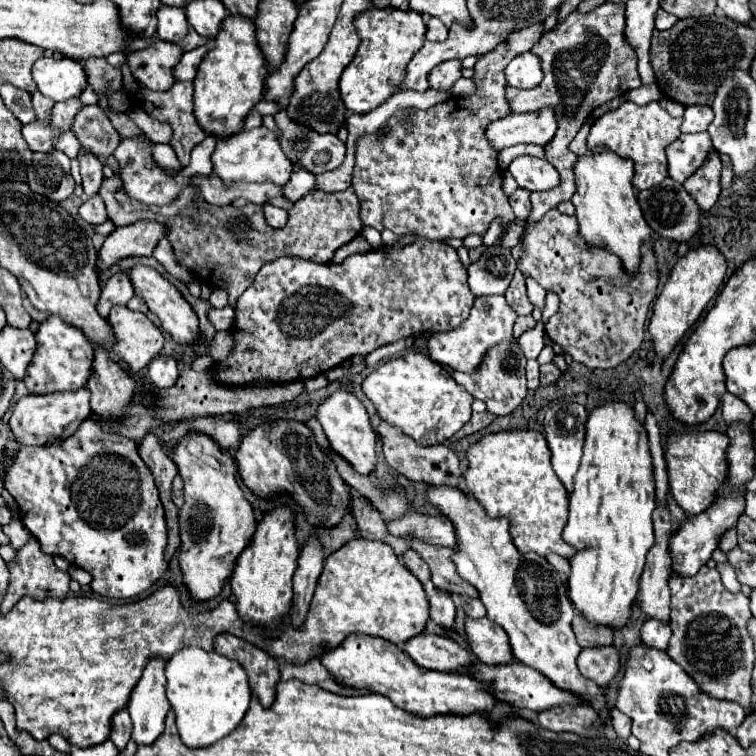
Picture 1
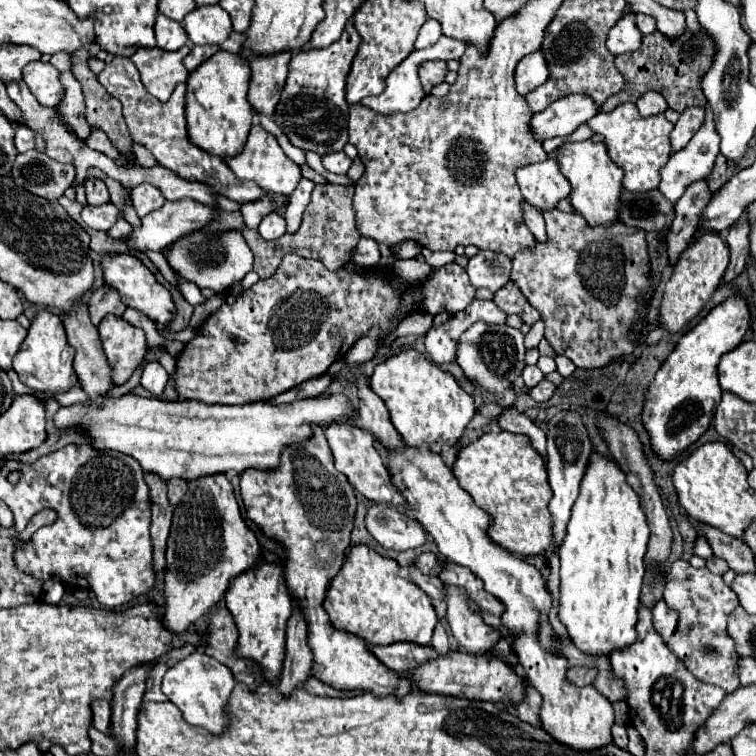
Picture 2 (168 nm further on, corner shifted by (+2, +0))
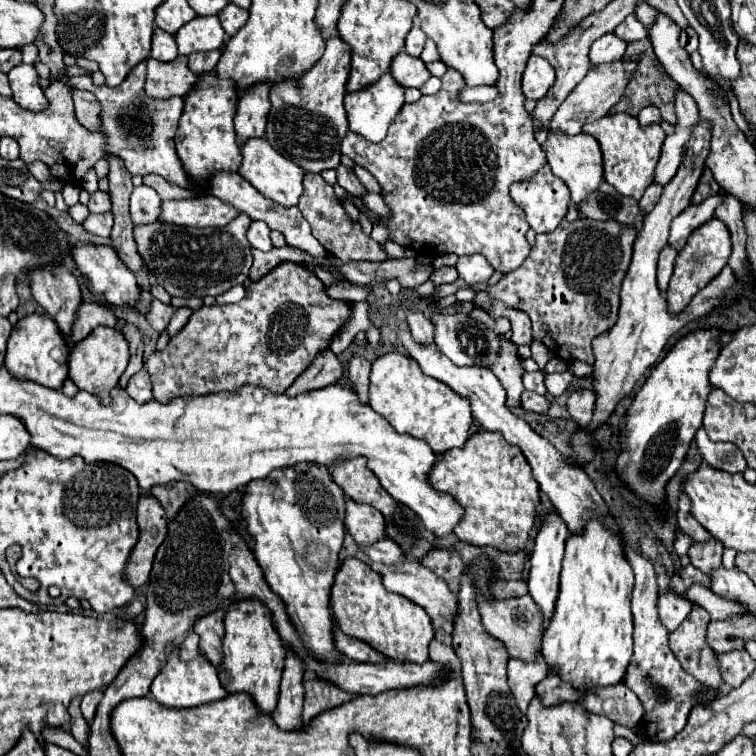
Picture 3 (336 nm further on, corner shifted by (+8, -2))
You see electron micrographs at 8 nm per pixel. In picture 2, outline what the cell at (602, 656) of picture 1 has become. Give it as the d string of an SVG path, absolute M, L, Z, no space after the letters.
M586 667L568 669L566 681L570 681L576 687L586 687L586 685L590 685L594 681L594 669L586 669Z

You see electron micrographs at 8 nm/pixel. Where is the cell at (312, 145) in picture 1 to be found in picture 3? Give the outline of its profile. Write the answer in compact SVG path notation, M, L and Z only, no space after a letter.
M340 163L340 167L336 167L336 173L338 173L338 183L340 183L348 193L352 193L354 197L362 197L362 195L366 193L366 189L360 185L360 181L358 181L358 177L354 175L352 169L348 169L346 165Z

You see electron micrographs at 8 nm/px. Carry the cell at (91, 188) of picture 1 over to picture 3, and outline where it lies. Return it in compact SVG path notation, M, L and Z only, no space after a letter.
M98 189L96 193L90 195L88 209L90 209L90 213L106 213L106 211L110 211L110 195Z

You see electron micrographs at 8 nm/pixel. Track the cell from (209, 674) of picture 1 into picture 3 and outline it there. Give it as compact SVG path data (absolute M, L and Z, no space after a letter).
M172 653L168 657L166 667L152 681L150 693L158 703L162 703L170 709L192 709L192 707L198 707L204 703L224 699L228 695L228 691L222 687L220 679L218 679L218 671L206 659L196 657L190 663L186 663L186 661L178 661L178 653Z

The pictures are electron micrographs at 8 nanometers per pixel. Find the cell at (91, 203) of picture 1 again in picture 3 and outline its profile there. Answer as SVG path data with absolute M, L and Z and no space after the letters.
M90 213L86 217L86 221L82 223L82 227L94 235L100 235L100 237L110 237L110 229L112 229L112 215L110 213Z

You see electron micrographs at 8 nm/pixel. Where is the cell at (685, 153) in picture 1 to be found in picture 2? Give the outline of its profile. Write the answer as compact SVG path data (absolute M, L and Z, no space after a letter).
M706 103L704 105L704 111L706 111L706 121L704 125L698 129L698 133L690 139L690 143L686 145L686 149L674 153L670 157L670 161L660 169L660 193L670 201L670 203L676 203L676 199L682 197L682 193L686 191L686 187L698 179L706 179L710 175L710 169L714 167L714 161L716 161L716 155L720 153L720 137L716 133L716 125L714 125L714 117L710 113L710 105Z

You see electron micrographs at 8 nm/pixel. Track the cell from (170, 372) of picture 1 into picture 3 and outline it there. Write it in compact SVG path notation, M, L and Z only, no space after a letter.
M138 371L136 375L132 375L130 381L128 381L126 391L138 403L150 401L152 399L152 383L148 379L148 371Z

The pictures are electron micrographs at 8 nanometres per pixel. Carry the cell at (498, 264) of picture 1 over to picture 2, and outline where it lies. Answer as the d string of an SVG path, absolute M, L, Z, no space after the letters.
M478 251L466 267L470 283L480 289L486 287L490 291L498 291L510 281L510 265L508 257L498 257L498 253Z

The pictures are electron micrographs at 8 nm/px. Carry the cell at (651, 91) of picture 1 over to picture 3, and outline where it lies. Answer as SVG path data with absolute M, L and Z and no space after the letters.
M648 105L638 113L638 121L640 125L650 125L650 123L660 123L662 117L660 117L660 111L656 111L656 107Z

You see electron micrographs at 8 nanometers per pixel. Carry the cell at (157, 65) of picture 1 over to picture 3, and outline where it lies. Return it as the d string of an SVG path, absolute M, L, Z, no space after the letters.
M176 57L172 63L160 63L158 59L146 59L146 85L144 91L152 99L168 99L172 95L184 97L196 83L196 75L188 69L186 57Z

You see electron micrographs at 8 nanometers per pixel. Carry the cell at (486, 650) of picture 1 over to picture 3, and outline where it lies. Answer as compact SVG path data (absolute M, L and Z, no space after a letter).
M404 561L396 567L380 567L380 575L382 575L382 581L384 581L384 587L388 591L394 591L398 595L404 595L408 597L410 601L418 603L420 607L426 609L426 613L436 619L436 617L444 617L446 621L454 621L456 615L458 615L458 597L450 591L448 583L444 583L444 579L436 577L432 571L428 571L426 567L420 567L418 561Z

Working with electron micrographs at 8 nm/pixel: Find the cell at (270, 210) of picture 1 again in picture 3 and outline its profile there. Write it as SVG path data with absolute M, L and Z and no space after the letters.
M252 221L250 229L248 229L248 241L252 247L260 249L260 251L270 251L272 249L272 241L270 241L270 227L266 223L260 221Z

